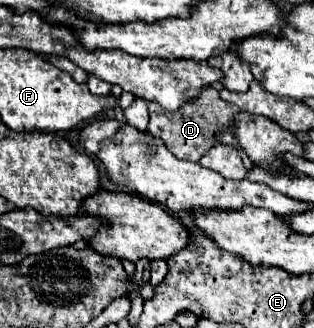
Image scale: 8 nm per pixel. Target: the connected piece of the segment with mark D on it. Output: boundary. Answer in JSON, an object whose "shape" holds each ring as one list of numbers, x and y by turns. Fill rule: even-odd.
{"shape":[[203,87,201,93,195,97,195,101,187,101,185,105,181,105,181,109,177,111,165,111,161,105,157,103,149,103,149,133,153,137,163,139,165,147,177,157,177,159,185,159,185,161,199,161,203,153,207,153,213,145,217,145,215,135,219,133,219,129,229,127,233,123,233,117,237,113,237,105,227,103,219,97,219,91,215,87]]}

